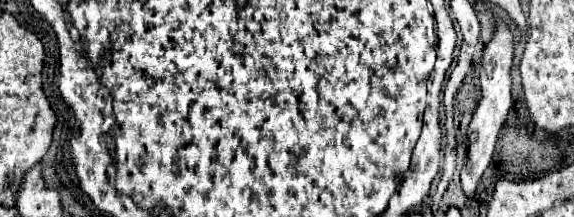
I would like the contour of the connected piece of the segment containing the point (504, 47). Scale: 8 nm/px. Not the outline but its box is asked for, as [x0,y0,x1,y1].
[462,19,514,197]

